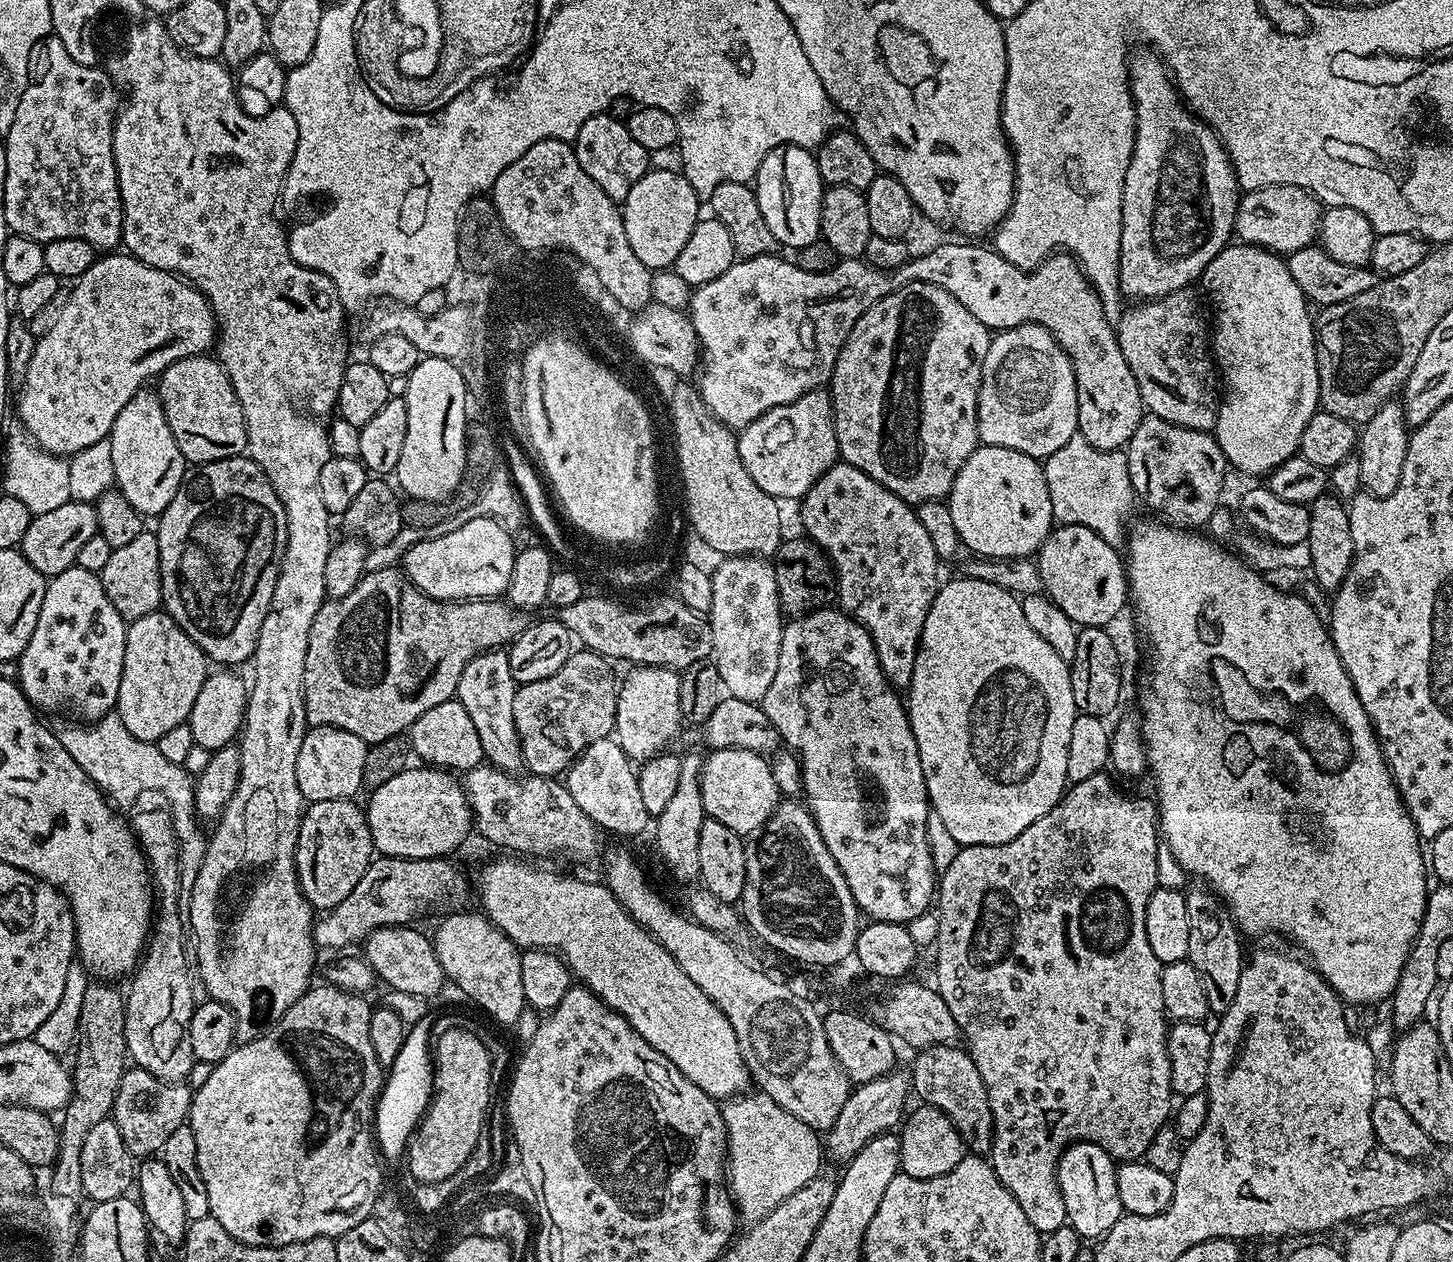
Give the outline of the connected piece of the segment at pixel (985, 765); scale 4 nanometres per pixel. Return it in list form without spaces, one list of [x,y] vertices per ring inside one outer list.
[[[959,578],[941,583],[936,589],[936,597],[930,606],[930,614],[926,614],[926,626],[922,626],[920,649],[914,658],[914,674],[910,678],[910,686],[906,689],[906,707],[908,721],[914,730],[914,742],[918,742],[918,758],[922,762],[922,774],[926,778],[926,790],[931,811],[942,820],[946,831],[963,846],[965,844],[1001,844],[1010,842],[1026,830],[1026,826],[1034,826],[1038,818],[1042,818],[1060,801],[1069,783],[1066,774],[1066,754],[1070,746],[1070,730],[1074,730],[1074,722],[1078,715],[1074,706],[1074,690],[1070,682],[1072,673],[1069,661],[1060,657],[1057,652],[1044,641],[1022,615],[1020,600],[1011,592],[1002,590],[1002,586],[994,586],[990,582]]]

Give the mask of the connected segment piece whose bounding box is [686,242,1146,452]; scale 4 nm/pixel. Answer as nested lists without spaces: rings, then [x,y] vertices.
[[[943,242],[937,249],[931,250],[930,254],[924,254],[922,257],[911,257],[905,264],[897,268],[875,268],[873,264],[869,264],[860,258],[844,258],[830,270],[811,272],[810,270],[802,270],[791,259],[783,260],[780,254],[737,259],[736,263],[730,266],[730,270],[726,270],[726,274],[718,274],[718,278],[699,285],[693,291],[696,293],[693,294],[692,300],[690,296],[686,304],[687,315],[692,321],[696,337],[700,343],[700,363],[694,384],[700,393],[702,402],[706,402],[710,414],[714,414],[714,418],[718,418],[718,422],[722,422],[727,428],[739,430],[746,427],[750,422],[754,422],[762,414],[766,414],[774,406],[786,406],[790,402],[802,398],[802,394],[823,389],[831,381],[832,371],[838,362],[838,354],[842,350],[842,346],[846,342],[850,330],[854,330],[854,322],[858,322],[858,318],[862,314],[866,314],[866,310],[870,310],[870,306],[874,306],[882,298],[886,298],[894,290],[898,290],[902,286],[913,284],[914,282],[926,282],[930,286],[938,286],[939,288],[944,288],[950,294],[954,294],[954,298],[958,298],[958,302],[962,302],[962,306],[966,306],[966,310],[970,310],[970,314],[974,314],[974,318],[978,318],[978,322],[982,322],[990,330],[1013,328],[1019,324],[1037,324],[1046,330],[1050,330],[1050,334],[1060,343],[1062,350],[1068,355],[1070,362],[1074,366],[1074,378],[1076,379],[1076,389],[1078,390],[1079,435],[1084,436],[1086,442],[1090,442],[1090,446],[1094,446],[1103,452],[1115,452],[1127,446],[1134,434],[1134,430],[1138,430],[1138,422],[1145,416],[1146,409],[1142,402],[1142,394],[1138,394],[1138,382],[1134,382],[1134,374],[1130,374],[1130,366],[1126,366],[1126,358],[1120,349],[1115,327],[1106,318],[1106,314],[1102,310],[1102,302],[1098,298],[1094,286],[1088,281],[1086,274],[1080,268],[1080,261],[1075,256],[1053,254],[1048,259],[1043,260],[1036,268],[1025,270],[1023,268],[1016,268],[1010,262],[1006,262],[1006,258],[1002,258],[991,247],[983,248],[980,245],[983,243],[960,243],[964,244]]]

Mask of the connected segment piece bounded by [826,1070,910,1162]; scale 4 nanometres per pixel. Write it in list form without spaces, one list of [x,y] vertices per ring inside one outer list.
[[[900,1070],[887,1076],[853,1087],[846,1098],[846,1106],[838,1114],[838,1122],[826,1134],[826,1152],[839,1162],[847,1162],[878,1134],[891,1132],[905,1119],[904,1099],[910,1096],[910,1080]]]

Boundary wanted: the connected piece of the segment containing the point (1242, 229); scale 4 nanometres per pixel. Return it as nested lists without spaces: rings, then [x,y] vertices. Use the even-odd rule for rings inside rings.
[[[1267,184],[1240,197],[1236,211],[1235,235],[1243,243],[1277,254],[1291,254],[1309,247],[1320,231],[1322,205],[1311,192],[1289,184]]]

